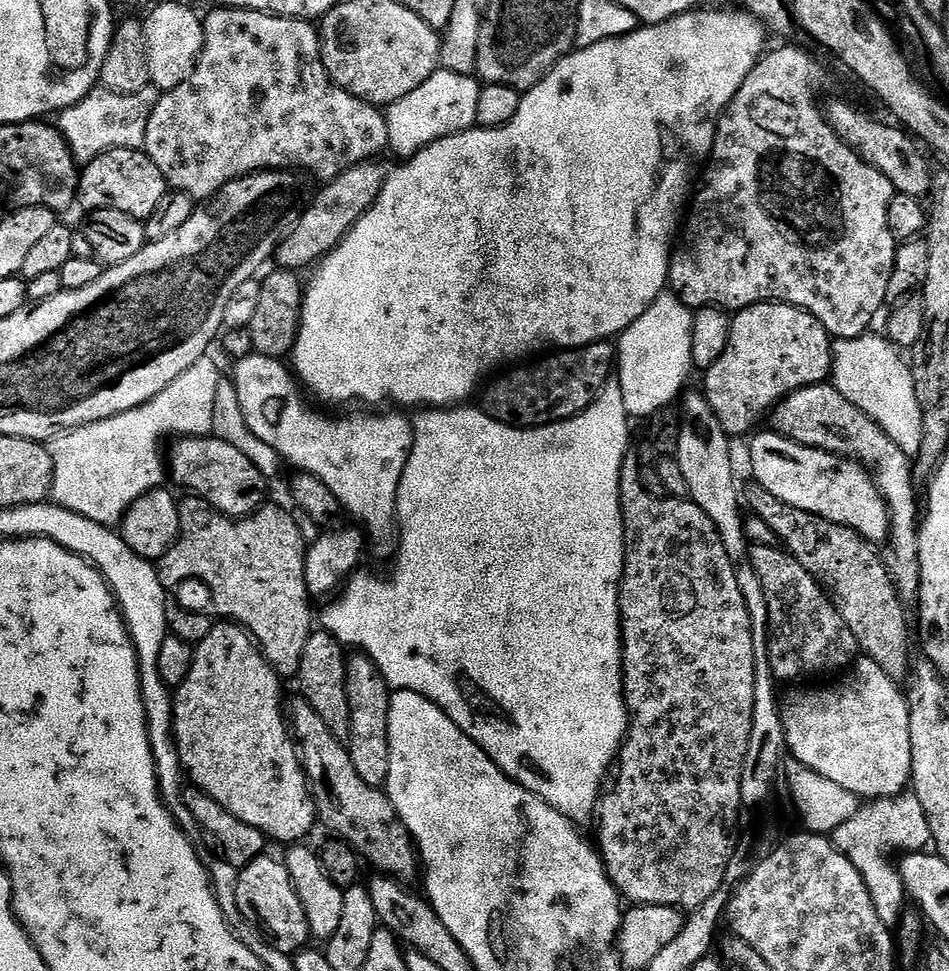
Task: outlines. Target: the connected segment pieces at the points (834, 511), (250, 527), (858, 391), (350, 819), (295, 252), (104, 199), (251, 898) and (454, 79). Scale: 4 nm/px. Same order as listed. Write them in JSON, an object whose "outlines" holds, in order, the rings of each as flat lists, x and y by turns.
{"outlines":[[[767,430,768,432,761,431,759,434,753,435,752,440,752,472,754,475,755,483,761,484,766,490,770,490,770,494,774,494,774,498,781,499,782,502,790,506,797,507,800,510,809,511,810,514,816,515,819,519,828,520,832,524,844,524,850,530,854,530,858,535,867,540,869,543,880,546,884,540,887,541,890,536,890,517,888,514,888,506,884,502,884,497,880,494,880,489,876,487,876,481,870,475,869,469,861,466,857,461,850,460,842,456,836,456,833,452,823,452,817,448,807,448,801,444,795,444,792,440,788,440,785,436,780,435,775,430]],[[188,498,180,504,180,536,176,544,158,562,160,581,166,590,173,590,187,580,201,580,212,595,215,615,235,622,256,641,268,665,282,678,299,677,302,650,306,638,314,630,314,612,306,586,304,554,306,542,296,525,295,515,284,508,260,508,253,516,233,518,209,508,199,498]],[[865,334,858,338,846,338,845,340,836,340,832,346,832,375,830,383,832,387,846,398,862,414,866,414,870,419,881,428,909,458,915,457,916,449,922,442,922,406,918,404,918,398,914,392,914,378,909,361,902,357,901,349,897,348,891,340,883,335,872,336]],[[296,698,293,702,292,712,290,704,290,732,298,745,304,775,308,777,311,791,318,801,319,823,325,824,332,831,329,833,345,840,357,857,365,861,368,859,376,867,377,873,401,882,409,882,415,876,417,879,416,846,411,834,396,819,396,811,388,800,387,791,371,788,362,782,358,770,354,770,354,762,345,741,334,738,334,734,330,734,330,726,326,726,314,706,302,698]],[[375,159,366,160,363,164,346,170,335,182,328,182,312,200,312,205,305,207,298,217,298,223,292,231,281,240,274,253,274,260,281,269,311,269,313,265,324,259,341,240,347,236,359,220,374,206,378,194,382,194,382,186,388,181,389,165,376,164]],[[112,148,83,165,80,172,78,204,79,207,84,207,85,213,122,210,122,214,130,214,143,222,150,214,154,214,154,206,158,206,160,199,169,190,166,178,162,178,162,170,154,166,147,152,138,148]],[[263,854,245,868,239,869,237,910,245,922,263,934,274,950,297,954,307,949,313,939,306,910,295,892,285,861,280,858,271,860,269,856]],[[437,71,406,98,389,105,387,118,388,148,400,160,409,160,442,137,467,131,476,124,478,94,481,85,473,76,454,74,452,71]]]}

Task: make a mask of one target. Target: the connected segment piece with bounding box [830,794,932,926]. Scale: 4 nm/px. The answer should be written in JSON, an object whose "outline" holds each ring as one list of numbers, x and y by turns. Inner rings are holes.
{"outline":[[911,794,873,800,857,807,845,820,848,821,830,832,832,843,838,851,846,854,846,858,850,858,850,862,854,862,854,870,862,874,862,882,866,882,870,890,870,898,874,902,874,910,878,910,878,918,882,918,886,925,899,925,906,912,906,893,894,856,892,860,892,852,923,852,932,844,930,822,926,810,922,810,922,802,918,802,918,798]]}

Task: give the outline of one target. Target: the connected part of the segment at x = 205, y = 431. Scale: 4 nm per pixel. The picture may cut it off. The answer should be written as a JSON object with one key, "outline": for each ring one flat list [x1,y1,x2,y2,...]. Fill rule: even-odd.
{"outline":[[207,355,194,362,194,366,190,366,190,370,174,378,174,382,166,386,166,390,162,390,150,402,134,410,126,410,114,418,73,428,71,432,57,436,50,448,54,462,51,499,61,508,82,518,88,518,90,522,107,526,119,525,130,506,138,502,138,498,142,498,147,492,155,491,165,483,163,480,166,480,166,456,163,451,160,453,164,440,192,436,208,438,213,435,212,427,216,424,216,399,220,396,220,368,212,359,211,355]]}

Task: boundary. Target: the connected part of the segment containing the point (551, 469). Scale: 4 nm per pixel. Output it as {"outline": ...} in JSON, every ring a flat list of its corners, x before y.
{"outline":[[614,374,607,379,605,386,600,391,600,397,585,412,578,414,573,420,559,420,556,424,547,424,545,428,511,428,498,422,479,407,476,407,477,409,468,408,472,406,434,408,421,411,417,415,421,416,415,417,414,420,410,458,406,462,406,470,402,474,402,482,396,499,398,551,394,556,396,565,392,568,392,577,389,580,379,580,376,576,353,575,343,591,331,601,333,604,321,616,320,613,318,616,318,624,323,631,330,632,334,638,338,638,340,644,349,649,356,648,352,650,362,650,363,655,372,659,374,666,382,674,382,678,387,682,389,689,422,694,430,702,434,702,511,780,518,782,526,790,530,790,530,794,534,794,542,802,546,802,554,810,561,812,567,820,572,821,577,826,583,826,587,820,589,823,593,819,596,806,600,803,602,789,617,763,620,747,624,745,624,738,628,734,628,707,624,701,624,643,620,640,620,580,624,577,624,519,620,509,620,471,626,463,627,456,624,455,628,452,630,417,626,402,622,402,621,390,622,384,619,375]]}

